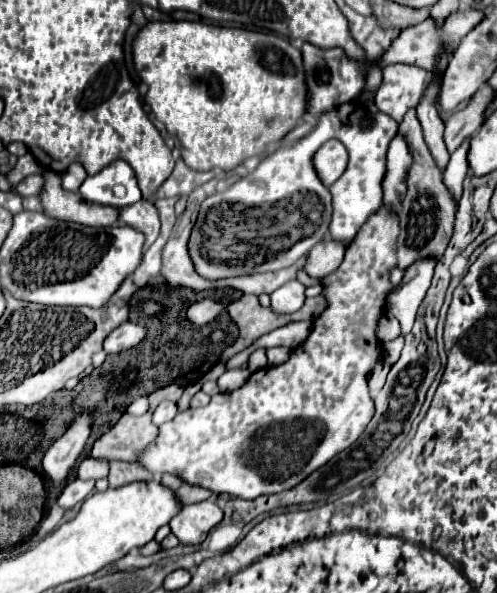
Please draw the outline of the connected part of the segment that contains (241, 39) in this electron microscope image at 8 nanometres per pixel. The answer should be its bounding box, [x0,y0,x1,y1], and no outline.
[132,21,306,171]

